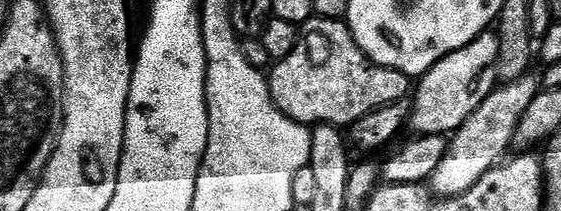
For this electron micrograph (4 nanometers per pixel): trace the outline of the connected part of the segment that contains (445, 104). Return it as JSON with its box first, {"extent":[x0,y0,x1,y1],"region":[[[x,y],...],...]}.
{"extent":[409,32,498,136],"region":[[[484,32],[478,34],[469,44],[465,44],[465,48],[457,48],[457,52],[449,52],[441,60],[437,60],[437,64],[433,64],[433,68],[429,68],[429,72],[425,72],[414,87],[409,119],[410,129],[415,129],[416,135],[441,134],[444,136],[450,136],[459,130],[461,124],[465,124],[465,120],[469,120],[469,116],[473,116],[473,112],[477,112],[477,108],[483,103],[485,96],[489,96],[497,85],[495,61],[498,51],[498,33]]]}

